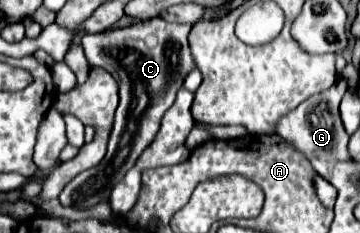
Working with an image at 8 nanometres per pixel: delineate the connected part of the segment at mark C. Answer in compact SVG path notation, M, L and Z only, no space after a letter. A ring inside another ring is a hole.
M161 17L135 23L123 29L107 29L105 33L85 33L81 45L91 67L103 67L119 81L119 107L115 113L115 125L109 137L109 147L105 159L75 179L71 179L59 195L63 207L75 207L79 211L89 209L101 201L109 199L109 193L117 181L135 165L139 155L155 139L161 117L173 105L177 91L181 89L185 77L195 67L193 55L189 53L187 35L191 25L167 23Z

